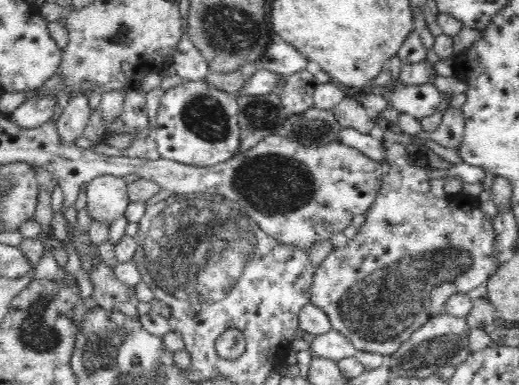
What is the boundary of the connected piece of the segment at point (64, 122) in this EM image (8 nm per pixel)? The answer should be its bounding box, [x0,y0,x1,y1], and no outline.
[57,91,93,143]

